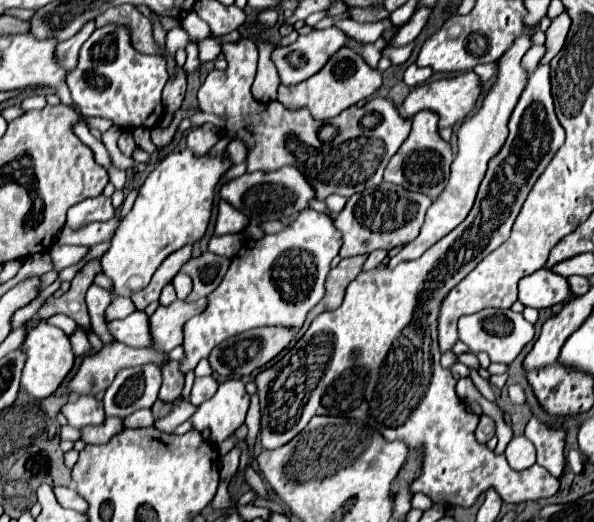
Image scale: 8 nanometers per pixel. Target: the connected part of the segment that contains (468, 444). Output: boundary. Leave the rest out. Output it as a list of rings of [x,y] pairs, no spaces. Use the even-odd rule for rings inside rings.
[[[545,64],[529,76],[529,82],[509,118],[507,142],[503,144],[503,150],[499,150],[499,154],[491,158],[469,216],[445,238],[433,244],[421,258],[401,262],[393,270],[375,268],[369,272],[361,272],[347,286],[345,300],[339,308],[331,312],[321,312],[311,322],[309,330],[295,342],[295,346],[283,358],[279,358],[273,366],[257,374],[255,384],[261,400],[261,444],[265,450],[273,450],[287,444],[309,424],[315,414],[347,416],[363,420],[371,428],[379,430],[387,442],[401,440],[411,452],[421,452],[421,472],[417,478],[411,480],[409,488],[413,494],[427,494],[435,504],[471,506],[477,496],[489,486],[495,486],[501,498],[509,504],[549,498],[559,490],[559,480],[539,464],[517,472],[507,464],[504,454],[493,454],[487,446],[475,440],[479,416],[469,414],[465,410],[465,404],[455,392],[457,380],[447,368],[439,364],[441,352],[437,346],[437,314],[439,304],[447,296],[447,292],[455,284],[459,284],[487,254],[491,254],[509,238],[511,226],[519,216],[529,190],[543,174],[543,170],[547,168],[547,164],[563,142],[565,130],[555,114],[551,96],[550,65]]]

